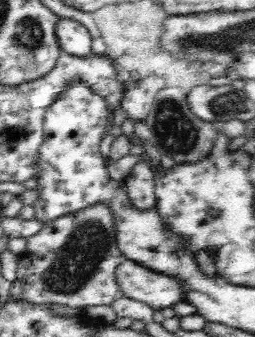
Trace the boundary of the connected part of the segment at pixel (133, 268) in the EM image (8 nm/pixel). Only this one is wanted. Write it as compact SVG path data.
M127 258L117 264L115 278L121 296L144 302L154 309L185 301L183 283L177 277L157 273Z

